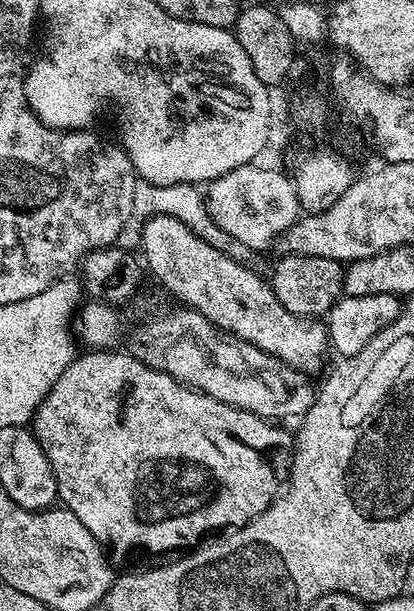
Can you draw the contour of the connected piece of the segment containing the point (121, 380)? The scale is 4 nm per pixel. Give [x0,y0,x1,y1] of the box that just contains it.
[31,351,291,567]

